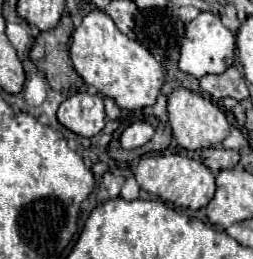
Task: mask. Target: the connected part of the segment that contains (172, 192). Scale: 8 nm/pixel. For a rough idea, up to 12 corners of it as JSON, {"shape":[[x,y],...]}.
{"shape":[[181,155],[141,157],[135,179],[175,207],[205,207],[215,173]]}

